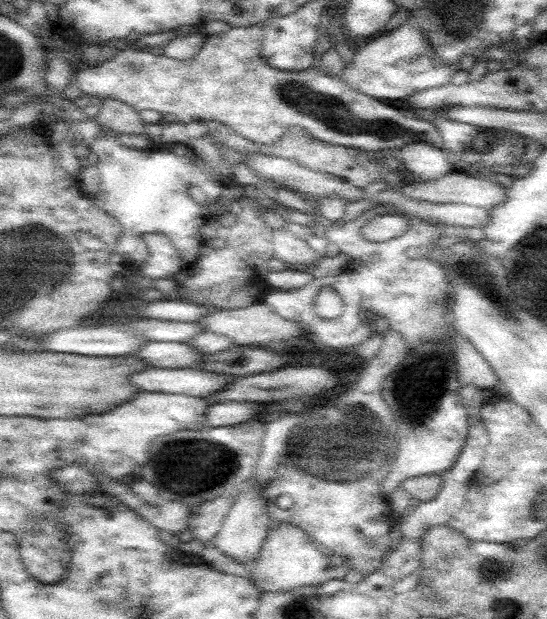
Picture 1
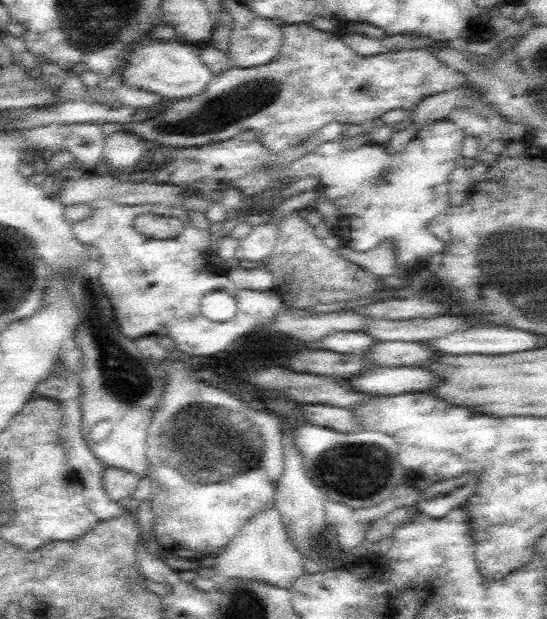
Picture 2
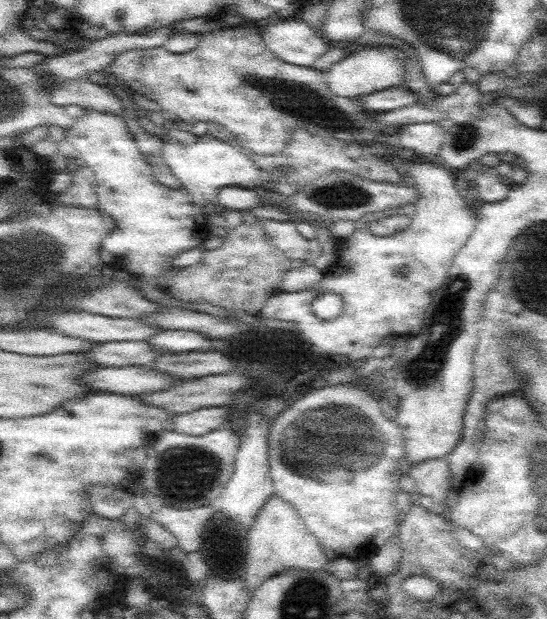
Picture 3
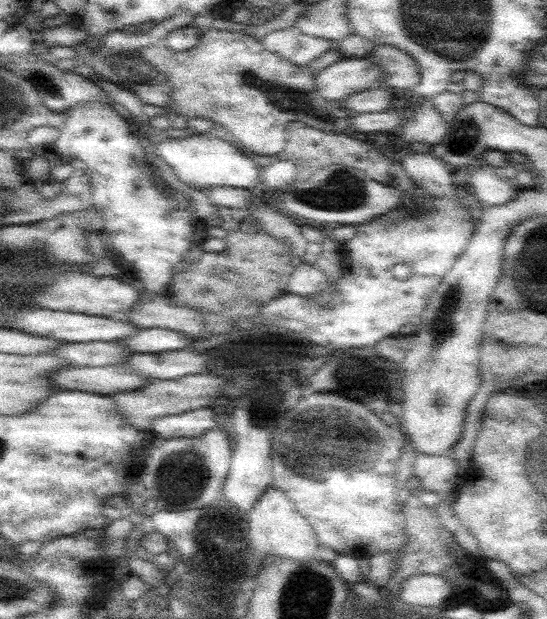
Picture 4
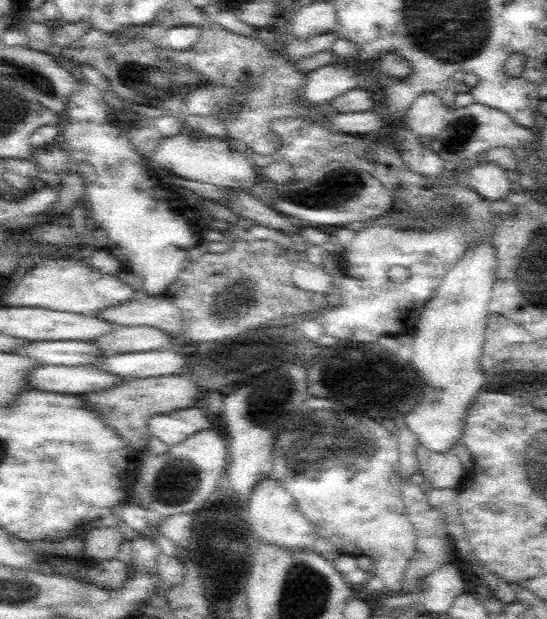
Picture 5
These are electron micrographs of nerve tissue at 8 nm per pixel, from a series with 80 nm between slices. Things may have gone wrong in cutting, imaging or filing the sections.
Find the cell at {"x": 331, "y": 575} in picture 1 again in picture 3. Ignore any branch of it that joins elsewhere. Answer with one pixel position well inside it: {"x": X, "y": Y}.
{"x": 279, "y": 541}

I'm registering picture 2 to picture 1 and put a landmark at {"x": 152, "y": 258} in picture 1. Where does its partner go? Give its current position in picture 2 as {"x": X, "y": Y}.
{"x": 394, "y": 258}

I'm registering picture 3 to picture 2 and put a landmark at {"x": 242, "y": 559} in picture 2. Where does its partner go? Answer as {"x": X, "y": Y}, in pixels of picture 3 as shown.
{"x": 304, "y": 559}

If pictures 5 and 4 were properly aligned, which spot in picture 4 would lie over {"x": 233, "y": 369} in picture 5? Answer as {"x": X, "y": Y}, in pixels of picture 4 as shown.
{"x": 233, "y": 369}

